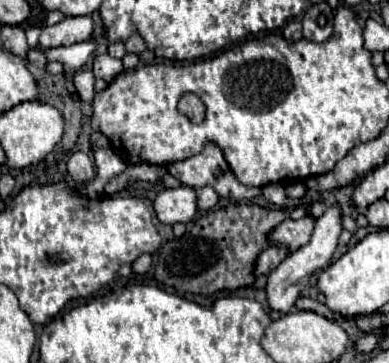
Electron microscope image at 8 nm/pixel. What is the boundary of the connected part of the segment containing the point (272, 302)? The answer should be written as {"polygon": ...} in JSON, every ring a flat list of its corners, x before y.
{"polygon":[[331,205,323,217,317,219,317,225,315,225,315,231,311,235,311,241,307,245,303,245,301,249,293,251,277,269,273,269,273,273,269,275,267,279,267,303,273,311,279,311,279,313,289,313,291,309,295,309,295,299,299,297,301,289,307,285,309,277,319,271,321,267,325,267,335,249,337,249,337,241,339,241,339,235,343,231,343,211,339,205]]}

